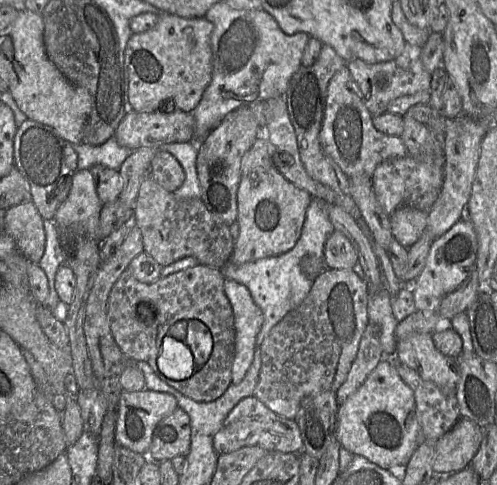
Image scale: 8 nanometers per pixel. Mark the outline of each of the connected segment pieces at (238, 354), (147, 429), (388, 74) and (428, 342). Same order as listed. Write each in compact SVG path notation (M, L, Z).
M226 278L224 292L234 315L235 352L231 384L236 385L243 380L253 361L256 338L263 323L263 314L244 285Z
M148 389L136 392L122 391L117 411L115 442L134 452L147 454L157 424L177 408L176 398L169 393Z
M406 43L402 53L393 60L367 63L362 59L355 59L347 63L351 77L361 93L363 103L373 117L385 113L389 103L398 97L429 91L431 73L423 67L421 53L422 47Z
M413 334L397 341L396 355L423 380L455 390L459 379L458 357L446 356L437 350L432 334Z

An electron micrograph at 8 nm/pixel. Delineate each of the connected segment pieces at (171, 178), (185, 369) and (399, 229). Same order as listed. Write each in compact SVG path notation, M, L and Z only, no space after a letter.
M158 150L153 157L148 174L162 188L171 193L174 193L185 179L184 170L178 160L163 150Z
M165 336L158 355L159 370L173 380L185 380L194 373L194 358L190 348L170 336Z
M401 206L389 218L393 238L409 249L425 232L428 212Z

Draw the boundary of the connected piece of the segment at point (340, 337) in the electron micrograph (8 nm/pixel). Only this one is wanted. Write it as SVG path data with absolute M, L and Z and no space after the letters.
M327 269L322 272L314 281L311 289L303 302L294 310L290 311L278 324L276 324L264 339L261 345L261 368L257 385L254 390L254 397L259 399L265 406L278 415L288 419L294 419L300 405L300 401L305 396L315 396L324 391L336 393L338 388L345 381L351 365L357 355L361 337L369 323L368 312L368 282L359 277L352 269Z

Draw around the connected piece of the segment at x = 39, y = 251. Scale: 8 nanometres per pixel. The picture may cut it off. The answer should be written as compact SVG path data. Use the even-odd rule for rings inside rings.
M32 201L5 210L4 232L14 240L17 250L29 262L34 264L39 262L45 249L45 231L43 219Z

